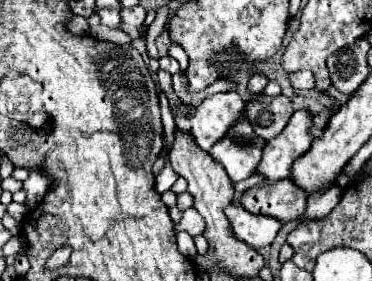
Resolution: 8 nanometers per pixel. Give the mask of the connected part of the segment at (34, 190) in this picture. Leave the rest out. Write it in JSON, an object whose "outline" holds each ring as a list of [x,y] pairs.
{"outline":[[[37,168],[31,170],[29,178],[23,182],[23,190],[27,192],[27,206],[31,210],[41,204],[41,200],[45,196],[45,192],[49,190],[49,186],[51,186],[51,178],[45,172],[41,172]]]}

